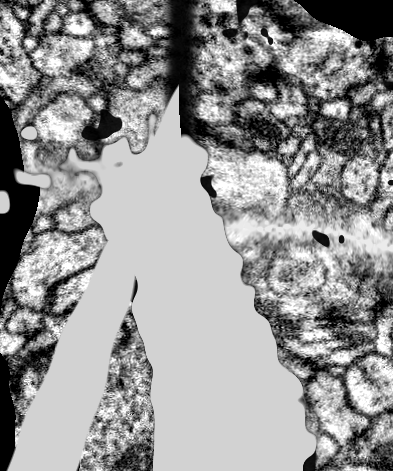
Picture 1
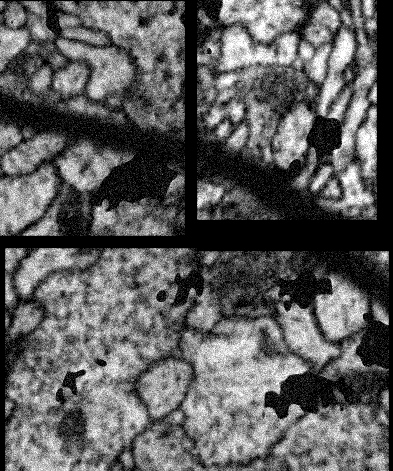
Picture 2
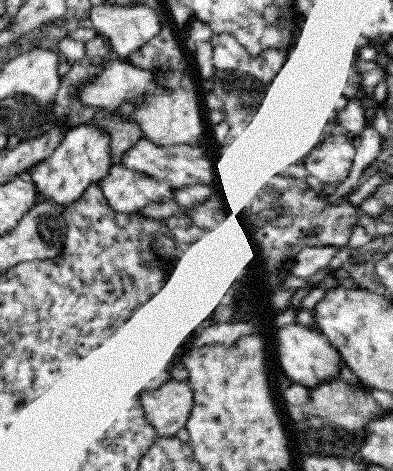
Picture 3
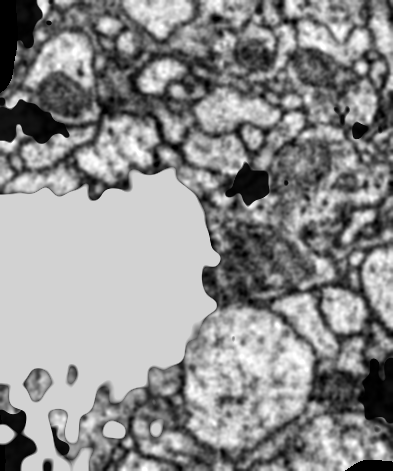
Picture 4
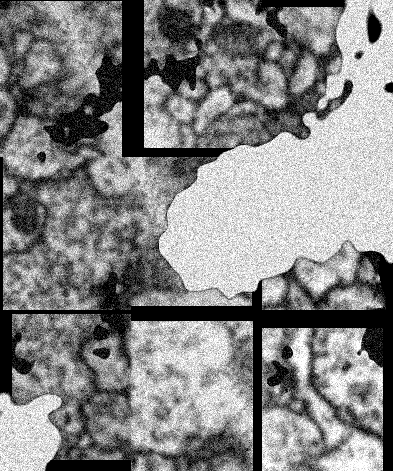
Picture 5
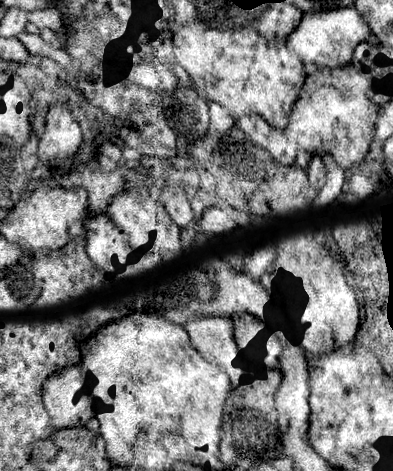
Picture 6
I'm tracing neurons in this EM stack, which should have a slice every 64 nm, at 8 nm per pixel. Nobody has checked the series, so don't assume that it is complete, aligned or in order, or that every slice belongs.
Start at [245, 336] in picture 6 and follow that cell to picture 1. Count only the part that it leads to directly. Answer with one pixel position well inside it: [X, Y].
[375, 384]

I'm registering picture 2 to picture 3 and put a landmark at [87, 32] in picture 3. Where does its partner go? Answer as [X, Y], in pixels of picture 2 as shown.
[53, 67]

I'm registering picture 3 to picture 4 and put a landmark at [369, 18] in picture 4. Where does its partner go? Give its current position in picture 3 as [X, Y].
[290, 34]

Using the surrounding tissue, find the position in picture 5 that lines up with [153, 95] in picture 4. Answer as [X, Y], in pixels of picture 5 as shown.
[70, 101]

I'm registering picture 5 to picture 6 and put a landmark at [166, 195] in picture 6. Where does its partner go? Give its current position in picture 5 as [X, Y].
[164, 97]

